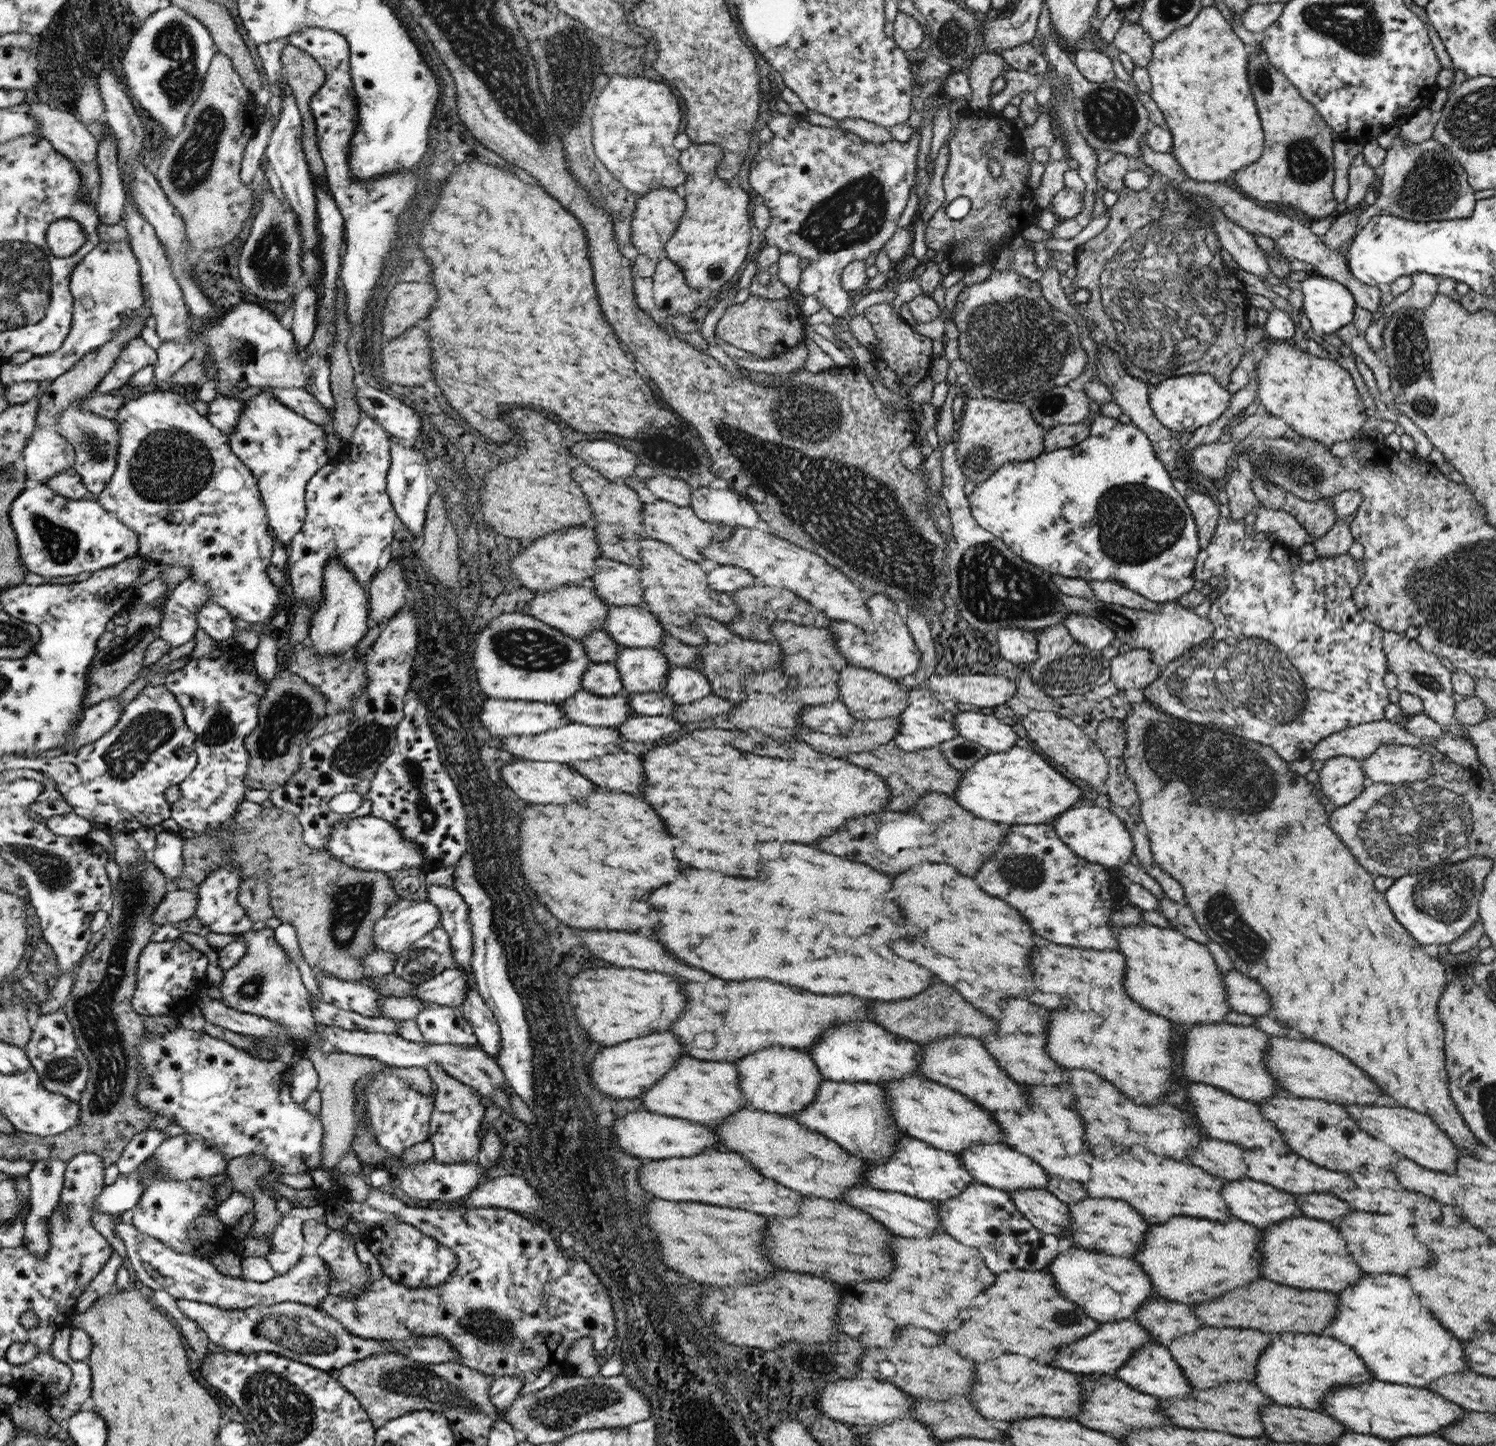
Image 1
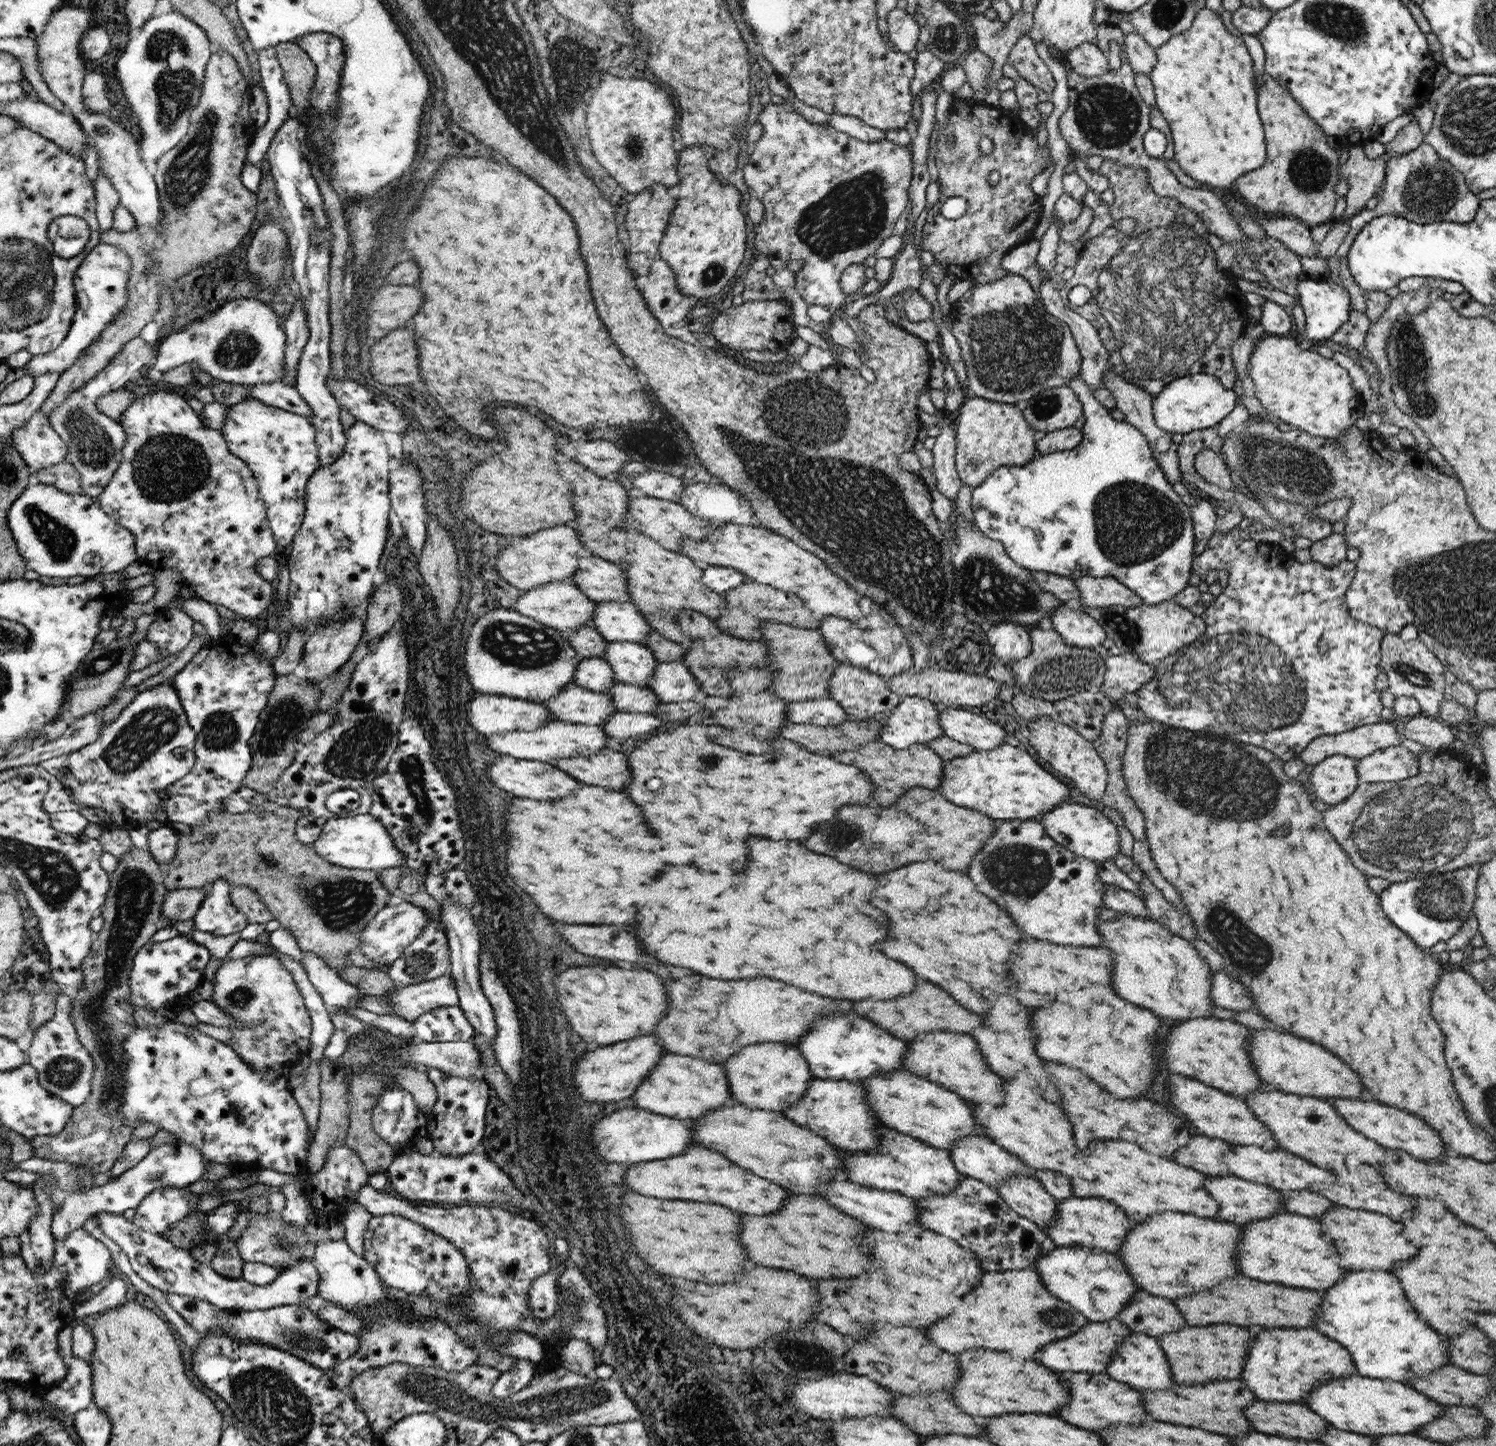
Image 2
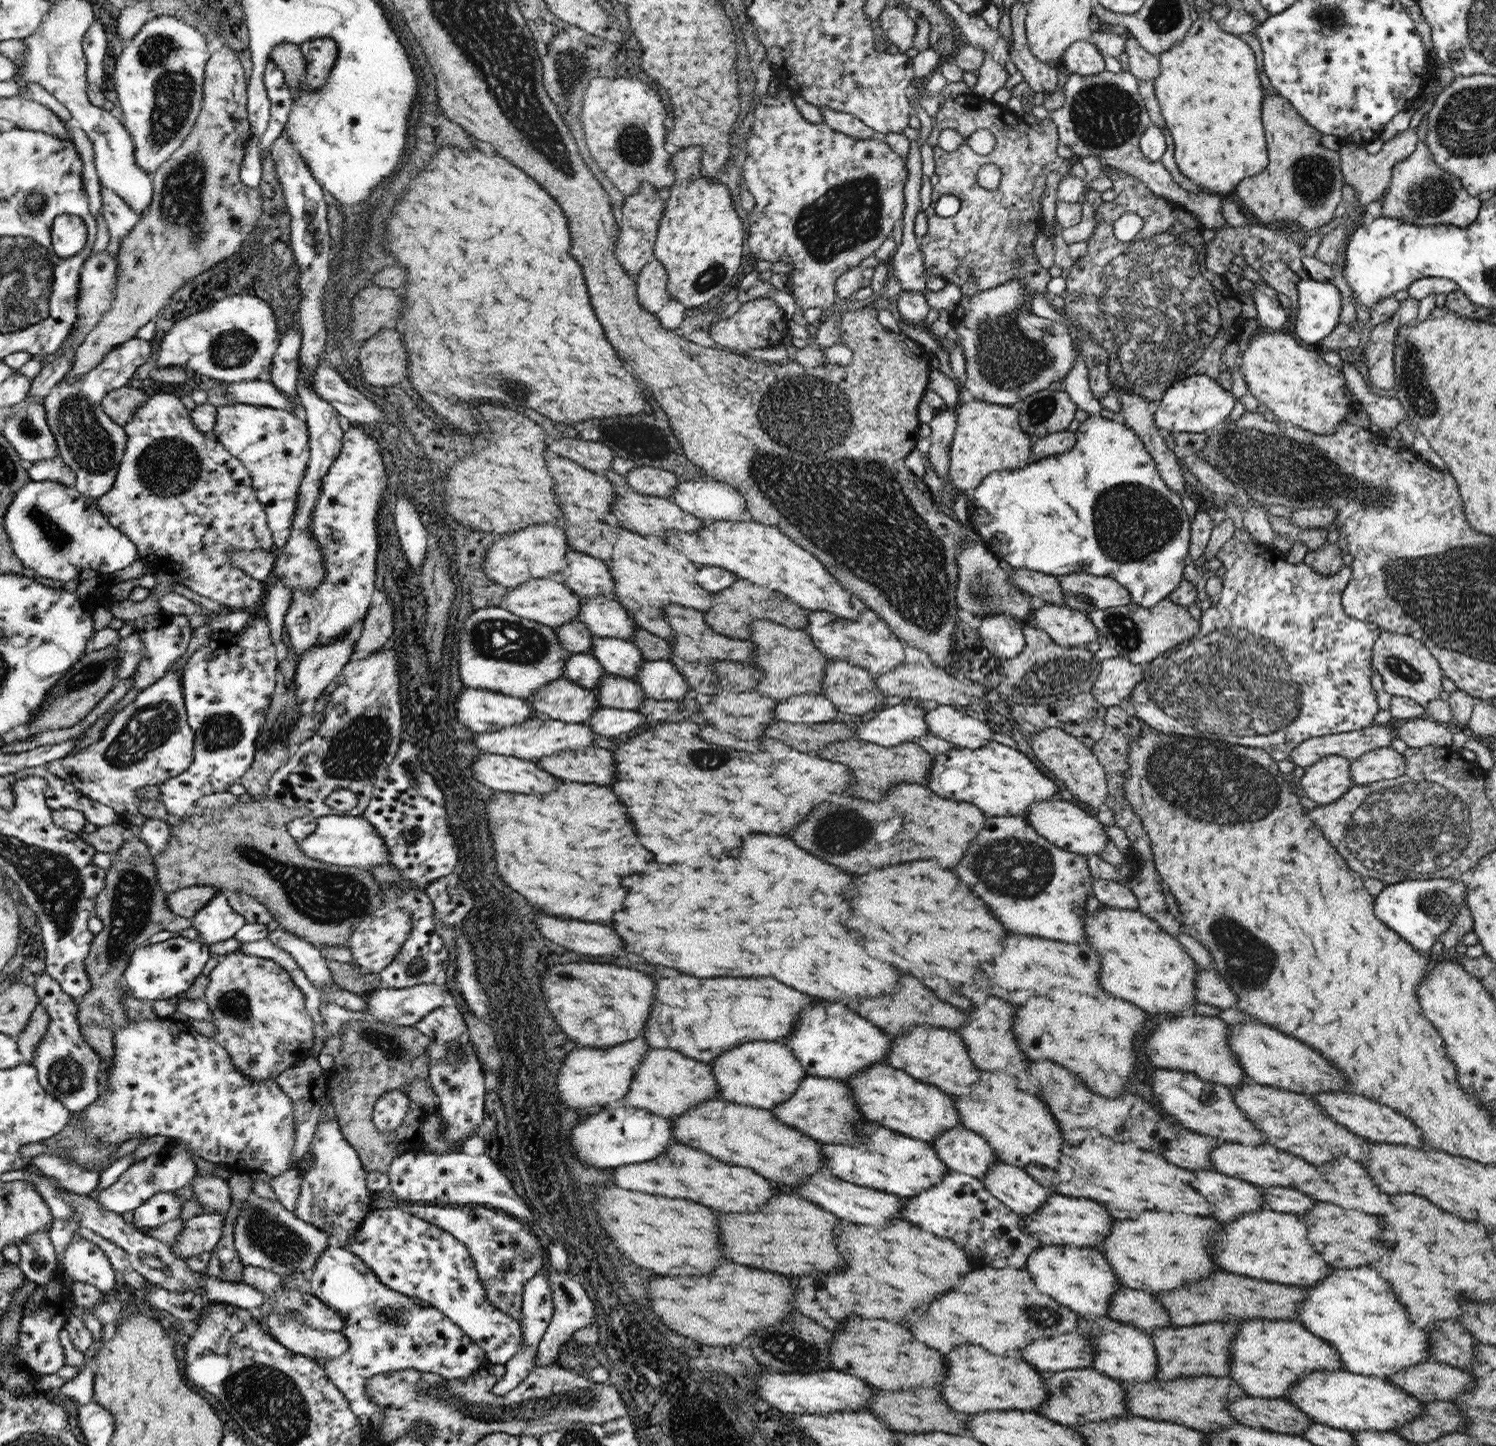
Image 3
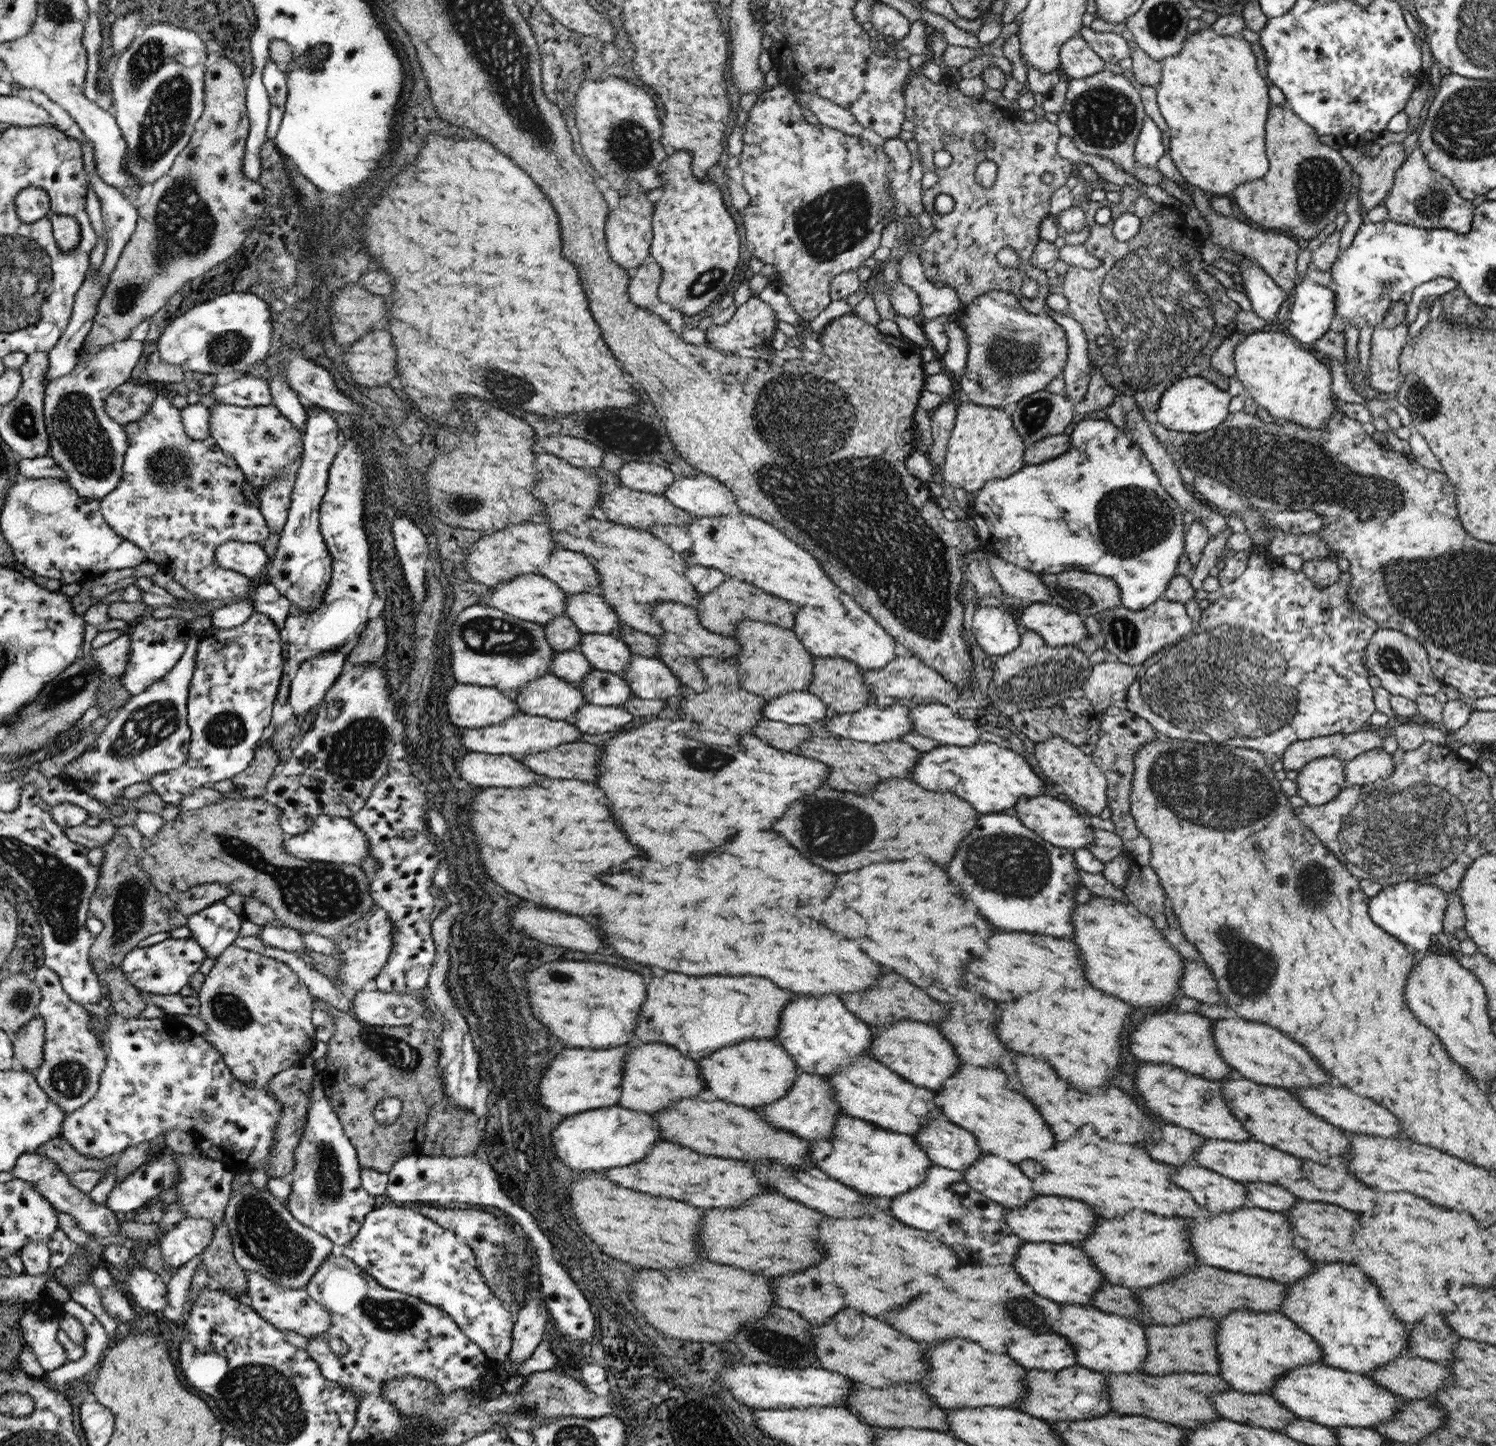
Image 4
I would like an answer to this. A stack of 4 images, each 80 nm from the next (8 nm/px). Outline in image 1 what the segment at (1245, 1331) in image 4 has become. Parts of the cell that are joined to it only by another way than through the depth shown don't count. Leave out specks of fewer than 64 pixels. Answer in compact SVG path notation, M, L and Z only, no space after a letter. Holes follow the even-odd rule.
M1312 1333L1271 1334L1271 1345L1260 1355L1255 1365L1255 1385L1278 1405L1302 1407L1320 1411L1325 1396L1340 1386L1360 1384L1373 1378L1371 1370L1347 1344L1328 1335Z

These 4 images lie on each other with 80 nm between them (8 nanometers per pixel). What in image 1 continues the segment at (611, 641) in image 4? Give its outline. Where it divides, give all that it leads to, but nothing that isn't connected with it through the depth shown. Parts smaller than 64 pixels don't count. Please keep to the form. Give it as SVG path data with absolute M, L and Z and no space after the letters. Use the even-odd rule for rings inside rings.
M622 646L614 665L620 673L624 690L631 694L664 692L672 667L660 649Z

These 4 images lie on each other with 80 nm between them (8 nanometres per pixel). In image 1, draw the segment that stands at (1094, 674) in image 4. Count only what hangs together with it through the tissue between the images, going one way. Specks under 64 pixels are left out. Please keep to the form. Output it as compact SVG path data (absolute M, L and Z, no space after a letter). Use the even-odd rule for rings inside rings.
M1134 649L1124 654L1118 654L1110 661L1111 677L1119 690L1119 699L1122 692L1128 688L1144 689L1154 682L1161 672L1161 667L1153 661L1148 650Z

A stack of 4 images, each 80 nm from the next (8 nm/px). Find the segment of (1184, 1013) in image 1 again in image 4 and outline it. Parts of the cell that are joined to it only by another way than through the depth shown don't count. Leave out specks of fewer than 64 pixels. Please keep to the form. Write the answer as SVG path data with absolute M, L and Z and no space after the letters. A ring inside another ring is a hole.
M1092 895L1088 903L1077 904L1072 920L1075 926L1075 936L1072 940L1080 956L1084 958L1084 974L1096 990L1136 1006L1139 1012L1160 1011L1160 1008L1170 1006L1176 998L1179 998L1179 982L1185 968L1184 956L1165 941L1162 931L1154 926L1152 919L1142 914L1130 902Z

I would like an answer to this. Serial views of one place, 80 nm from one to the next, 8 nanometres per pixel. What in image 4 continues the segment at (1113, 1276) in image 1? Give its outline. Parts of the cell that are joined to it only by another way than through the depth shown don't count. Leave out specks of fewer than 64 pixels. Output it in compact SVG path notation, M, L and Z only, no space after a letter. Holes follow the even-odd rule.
M1025 1242L1010 1265L1040 1296L1059 1305L1068 1303L1091 1306L1096 1291L1107 1282L1099 1268L1077 1245Z

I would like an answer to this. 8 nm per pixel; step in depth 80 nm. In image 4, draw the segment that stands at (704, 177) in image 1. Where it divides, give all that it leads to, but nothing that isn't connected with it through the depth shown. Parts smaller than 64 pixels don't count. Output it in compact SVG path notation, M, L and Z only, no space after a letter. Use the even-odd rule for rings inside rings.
M676 151L659 165L660 178L665 182L664 195L655 202L654 242L651 243L650 258L655 260L663 270L662 282L658 289L658 298L671 304L683 315L692 316L707 308L734 276L734 270L740 262L740 238L738 224L724 205L724 197L716 183L699 180L692 173L690 151Z

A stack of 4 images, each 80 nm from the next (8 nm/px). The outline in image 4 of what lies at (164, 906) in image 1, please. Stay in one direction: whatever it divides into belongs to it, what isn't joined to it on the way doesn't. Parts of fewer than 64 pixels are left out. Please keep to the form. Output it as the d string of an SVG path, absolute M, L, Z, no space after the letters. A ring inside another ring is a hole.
M219 882L210 884L199 884L184 892L174 894L174 901L177 903L177 910L187 917L196 912L208 908L215 902L222 901L229 896L231 890Z

